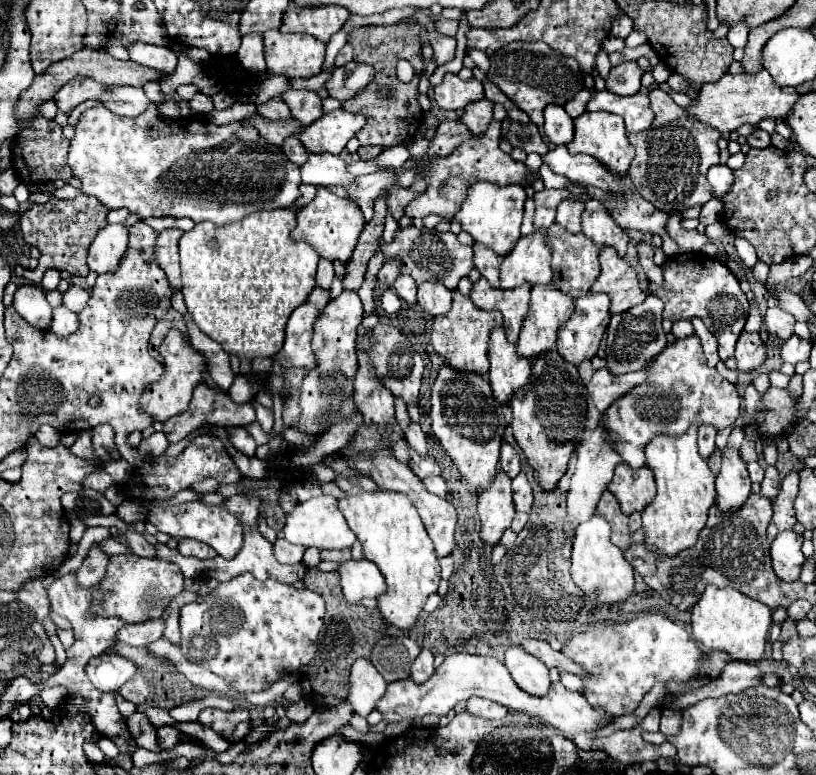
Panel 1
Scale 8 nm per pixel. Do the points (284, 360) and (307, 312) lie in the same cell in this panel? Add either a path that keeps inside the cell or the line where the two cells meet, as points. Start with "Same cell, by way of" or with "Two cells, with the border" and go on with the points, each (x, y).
Same cell, by way of (296, 318)

